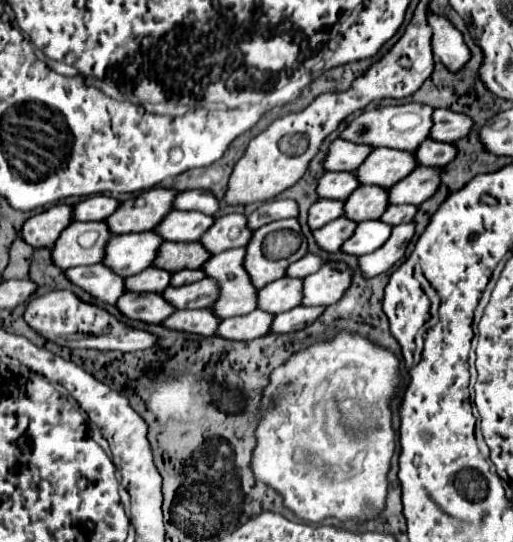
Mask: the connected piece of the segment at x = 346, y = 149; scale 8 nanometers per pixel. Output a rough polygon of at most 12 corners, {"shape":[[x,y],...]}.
{"shape":[[338,138],[324,158],[326,172],[354,172],[372,148]]}

